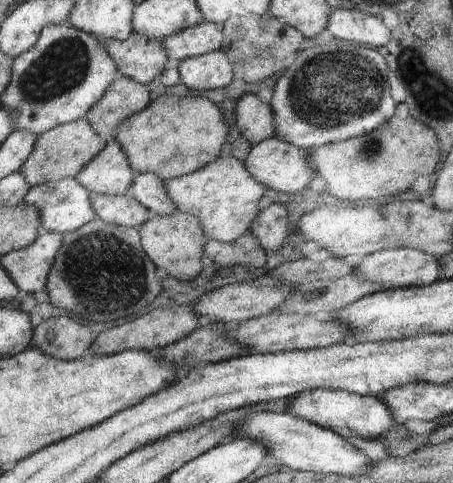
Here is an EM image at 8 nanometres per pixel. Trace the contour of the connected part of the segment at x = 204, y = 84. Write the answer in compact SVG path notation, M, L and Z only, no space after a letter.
M224 49L184 59L178 70L183 84L200 94L226 88L235 79L233 66Z

